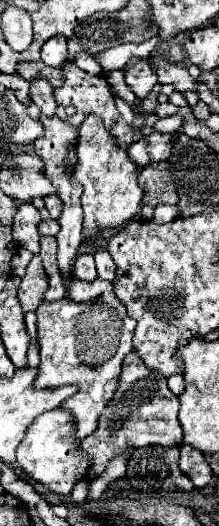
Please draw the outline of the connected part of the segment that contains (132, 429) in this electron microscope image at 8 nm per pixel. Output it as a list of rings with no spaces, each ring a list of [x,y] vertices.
[[[134,351],[126,355],[114,399],[100,415],[98,429],[92,435],[88,435],[80,445],[84,455],[92,457],[92,467],[90,467],[88,477],[97,478],[102,475],[108,461],[116,453],[128,447],[144,447],[144,445],[180,447],[182,427],[178,421],[178,411],[180,411],[180,401],[168,389],[166,377],[158,375],[156,371],[150,371],[148,367],[142,367],[142,361],[138,361],[138,355],[134,355]]]

